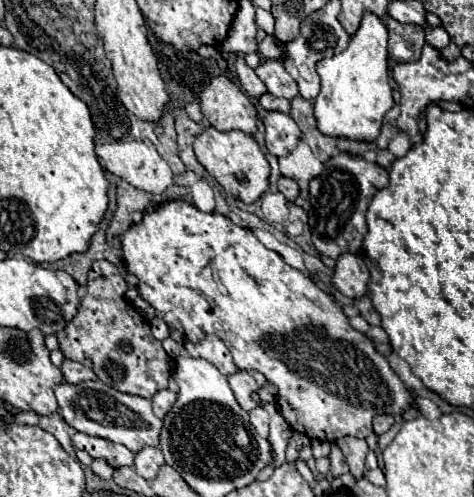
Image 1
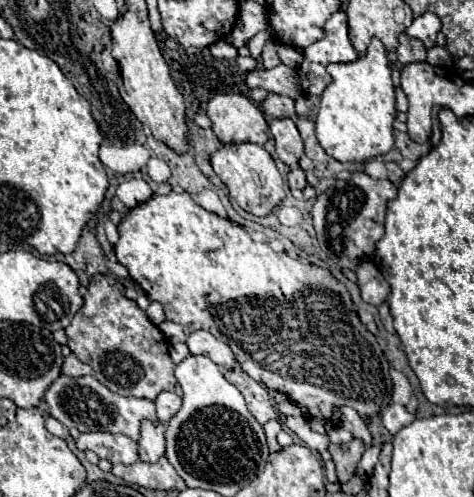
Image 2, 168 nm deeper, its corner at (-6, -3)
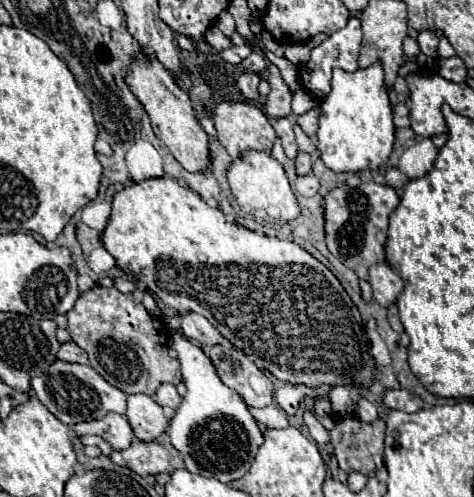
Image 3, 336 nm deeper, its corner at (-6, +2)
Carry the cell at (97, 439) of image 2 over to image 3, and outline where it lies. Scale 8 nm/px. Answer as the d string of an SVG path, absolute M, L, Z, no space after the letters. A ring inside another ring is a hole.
M108 413L104 419L98 419L98 421L76 423L74 433L78 437L98 435L104 441L108 441L114 451L128 449L134 441L134 433L132 433L132 427L130 427L128 419L124 415L118 415L118 413Z

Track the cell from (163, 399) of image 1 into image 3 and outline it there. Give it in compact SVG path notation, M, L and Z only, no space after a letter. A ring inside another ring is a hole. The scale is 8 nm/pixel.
M162 385L162 387L156 391L154 401L156 401L158 405L162 405L162 407L172 407L172 409L176 409L176 407L180 405L182 397L176 393L176 387L174 387L174 385Z

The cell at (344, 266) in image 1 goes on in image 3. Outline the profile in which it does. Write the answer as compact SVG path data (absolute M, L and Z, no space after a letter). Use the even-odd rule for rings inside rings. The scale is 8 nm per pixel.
M376 263L370 267L370 285L372 285L372 295L374 301L382 307L388 307L394 303L404 287L402 279L386 265L386 263Z

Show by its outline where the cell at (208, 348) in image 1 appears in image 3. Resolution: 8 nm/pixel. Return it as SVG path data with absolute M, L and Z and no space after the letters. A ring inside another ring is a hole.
M188 313L182 319L182 331L188 339L196 339L204 349L220 345L224 339L222 335L210 325L210 321L198 313Z

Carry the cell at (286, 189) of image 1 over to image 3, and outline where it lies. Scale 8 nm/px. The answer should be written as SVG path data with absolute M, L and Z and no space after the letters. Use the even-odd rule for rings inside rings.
M298 153L298 157L296 157L296 173L298 175L308 175L312 171L312 155L308 155L308 153Z

